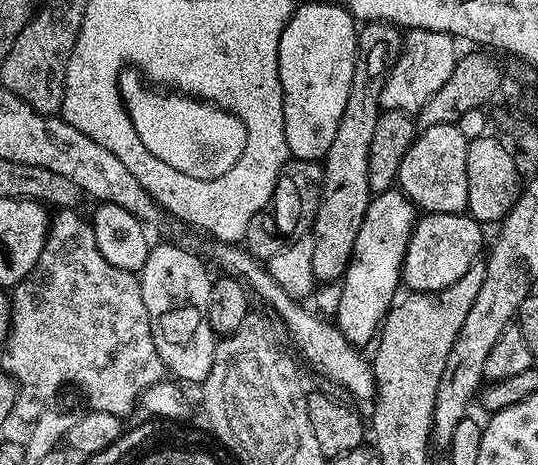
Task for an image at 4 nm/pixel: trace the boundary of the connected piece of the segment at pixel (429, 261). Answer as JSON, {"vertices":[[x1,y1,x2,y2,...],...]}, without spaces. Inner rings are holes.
{"vertices":[[423,214,411,230,411,239,403,261,402,285,408,291,434,294,452,286,474,262,480,261,484,227,470,214]]}

